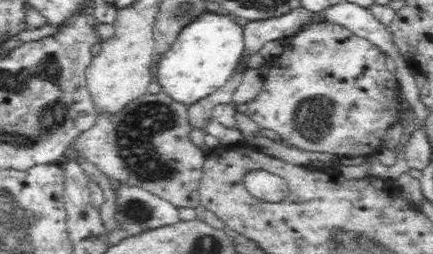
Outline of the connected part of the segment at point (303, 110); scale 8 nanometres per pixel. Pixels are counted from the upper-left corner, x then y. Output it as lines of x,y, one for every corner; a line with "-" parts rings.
324,22
304,26
296,36
285,39
283,53
269,64
268,73
264,78
264,84
260,92
252,100
245,103
247,107
246,115
256,122
256,124
259,124
260,128
268,128
268,130
276,132
276,136
282,138
285,144
289,144
291,147
302,151
312,152
314,154
338,154
338,158
343,159
343,161
352,157
364,157
364,154
370,154
370,148
372,148
372,154
374,154
376,150
384,148
383,138
384,134
387,134
386,128
390,128
394,122
398,121
397,117
401,106
401,101
398,99
401,92
398,88
395,73
390,72
386,67
385,62
387,56
381,48
372,44
369,40
355,36
348,30
335,24

